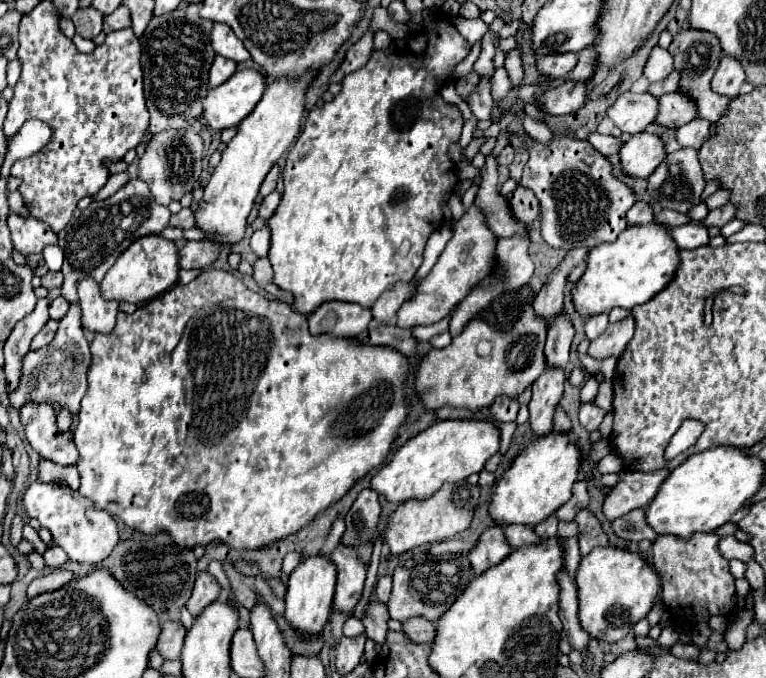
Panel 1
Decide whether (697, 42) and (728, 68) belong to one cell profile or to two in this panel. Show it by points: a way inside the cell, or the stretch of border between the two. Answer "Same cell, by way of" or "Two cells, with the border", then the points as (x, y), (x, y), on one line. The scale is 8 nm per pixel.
Two cells, with the border (723, 55), (710, 86), (715, 93), (724, 95), (730, 100)

